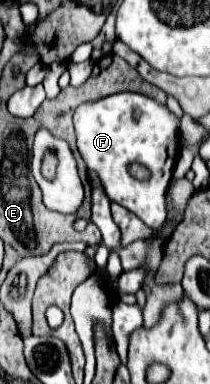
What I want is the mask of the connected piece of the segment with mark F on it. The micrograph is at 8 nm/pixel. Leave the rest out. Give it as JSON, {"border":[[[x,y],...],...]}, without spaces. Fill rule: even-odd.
{"border":[[[114,93],[102,97],[100,101],[82,103],[74,113],[74,127],[76,127],[76,147],[80,157],[86,163],[88,171],[94,171],[112,203],[118,203],[140,217],[148,227],[160,229],[166,221],[166,191],[170,185],[170,169],[174,169],[178,157],[178,117],[168,111],[166,105],[140,95],[140,93]],[[130,163],[138,163],[150,171],[150,179],[136,179],[130,175]]]}

